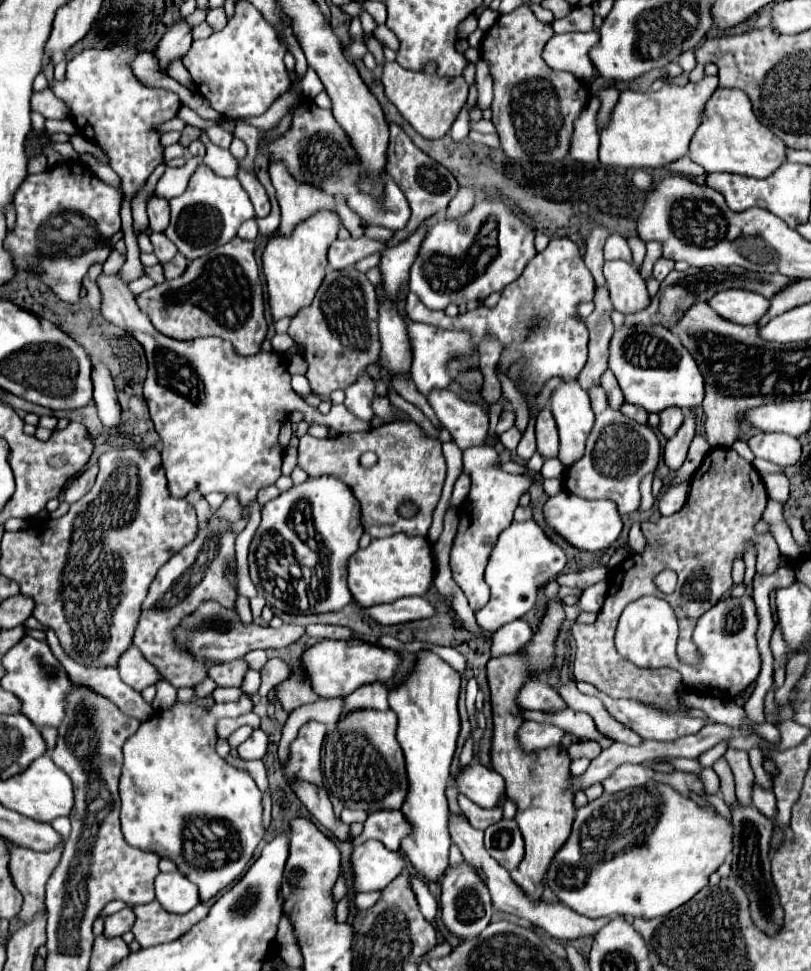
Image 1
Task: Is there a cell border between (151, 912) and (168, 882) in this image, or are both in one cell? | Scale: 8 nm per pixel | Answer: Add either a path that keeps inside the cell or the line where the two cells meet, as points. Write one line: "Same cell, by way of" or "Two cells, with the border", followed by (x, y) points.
Two cells, with the border (155, 900), (158, 900), (159, 904), (162, 905), (162, 907), (166, 909), (167, 912), (175, 914), (189, 913), (196, 905), (199, 905), (199, 902)

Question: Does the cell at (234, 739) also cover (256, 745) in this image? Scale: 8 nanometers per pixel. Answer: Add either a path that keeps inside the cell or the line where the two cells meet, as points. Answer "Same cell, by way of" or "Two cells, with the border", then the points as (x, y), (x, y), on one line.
Two cells, with the border (236, 749), (238, 748), (238, 745), (241, 745), (244, 741), (247, 741), (250, 738), (250, 735), (255, 730)

